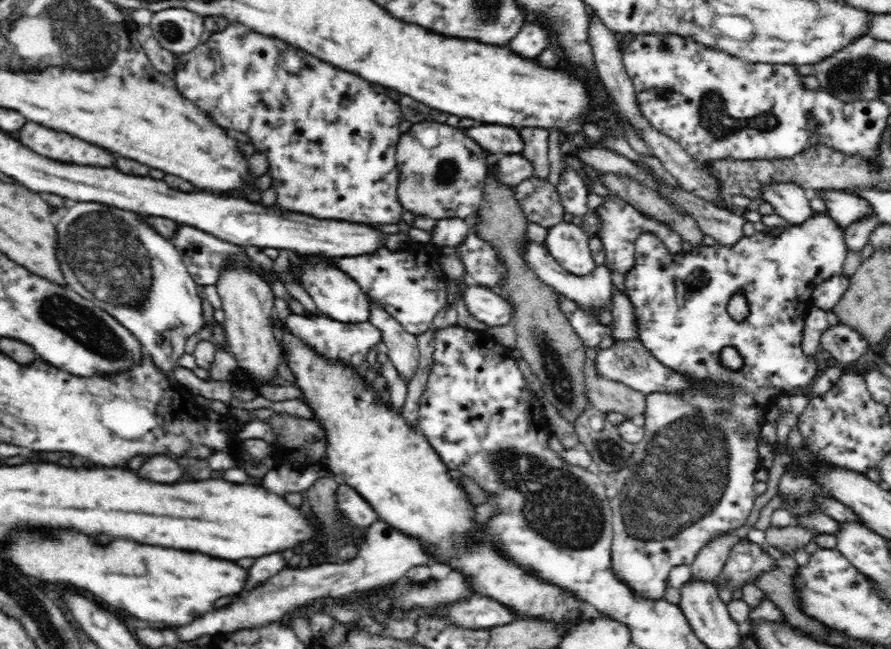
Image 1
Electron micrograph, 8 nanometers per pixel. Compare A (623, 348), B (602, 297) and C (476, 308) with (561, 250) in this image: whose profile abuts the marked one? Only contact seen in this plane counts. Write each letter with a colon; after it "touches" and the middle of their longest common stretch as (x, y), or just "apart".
A: apart
B: touches (563, 267)
C: apart

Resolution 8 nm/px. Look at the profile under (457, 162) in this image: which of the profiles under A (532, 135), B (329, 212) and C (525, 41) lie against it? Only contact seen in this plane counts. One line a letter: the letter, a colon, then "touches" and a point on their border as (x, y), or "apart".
A: apart
B: touches (398, 173)
C: apart

